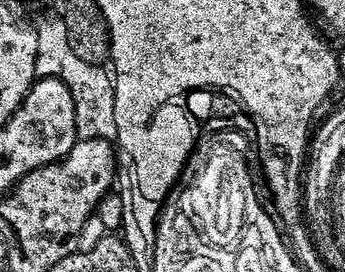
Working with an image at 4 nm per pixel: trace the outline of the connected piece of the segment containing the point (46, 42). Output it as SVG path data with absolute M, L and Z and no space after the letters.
M61 17L45 19L36 24L37 56L35 57L34 76L61 79L73 98L76 107L75 125L78 136L82 139L114 138L115 118L113 104L113 80L110 72L99 64L83 61L68 44L67 32Z

